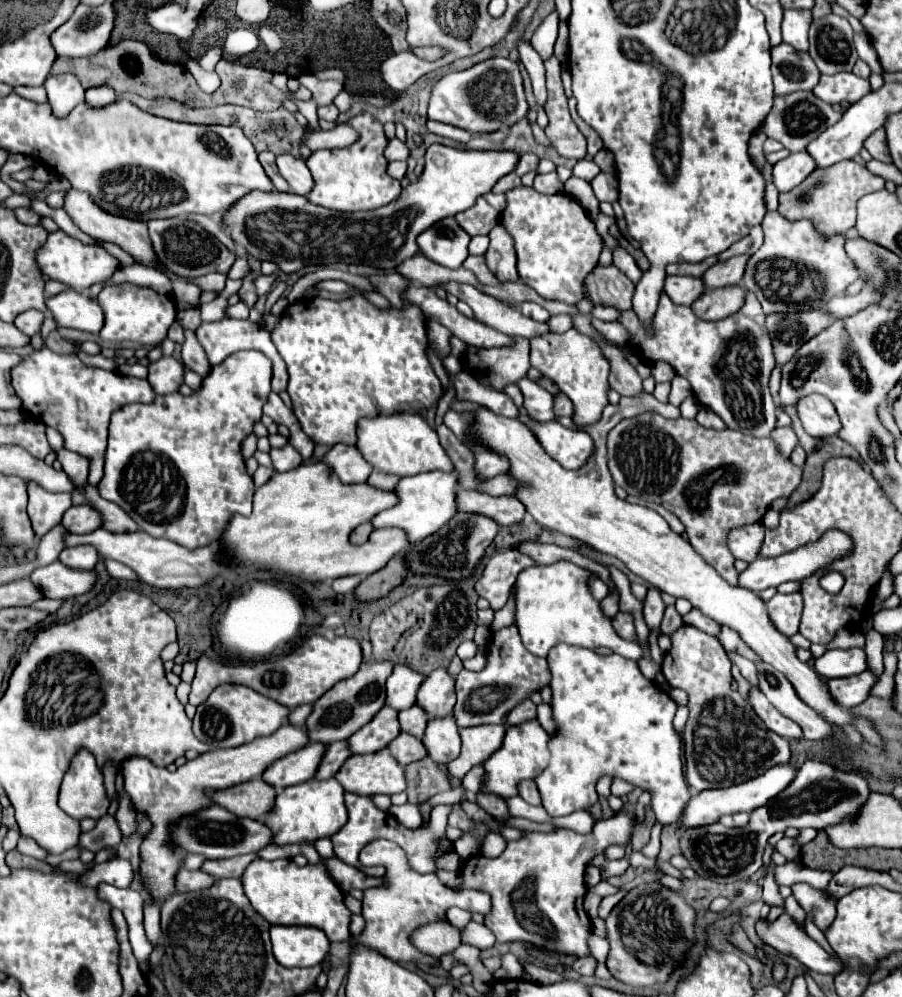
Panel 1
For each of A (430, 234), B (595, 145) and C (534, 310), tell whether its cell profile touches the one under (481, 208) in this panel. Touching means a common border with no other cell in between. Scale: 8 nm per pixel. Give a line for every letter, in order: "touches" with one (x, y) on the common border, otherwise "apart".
A: touches (462, 227)
B: apart
C: apart

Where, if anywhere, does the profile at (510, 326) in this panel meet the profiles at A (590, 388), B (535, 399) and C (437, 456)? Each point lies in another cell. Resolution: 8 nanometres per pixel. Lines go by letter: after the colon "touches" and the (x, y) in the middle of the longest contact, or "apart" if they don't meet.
A: touches (540, 334)
B: apart
C: apart

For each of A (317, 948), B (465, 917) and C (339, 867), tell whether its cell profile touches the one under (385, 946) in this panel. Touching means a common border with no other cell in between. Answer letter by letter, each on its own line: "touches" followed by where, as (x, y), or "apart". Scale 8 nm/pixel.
A: apart
B: touches (456, 907)
C: touches (377, 885)

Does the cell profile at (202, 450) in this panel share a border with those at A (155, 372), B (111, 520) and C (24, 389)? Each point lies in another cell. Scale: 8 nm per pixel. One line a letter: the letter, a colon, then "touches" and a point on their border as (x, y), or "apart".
A: touches (168, 393)
B: touches (119, 506)
C: touches (107, 431)

